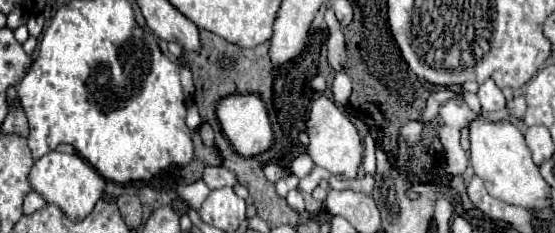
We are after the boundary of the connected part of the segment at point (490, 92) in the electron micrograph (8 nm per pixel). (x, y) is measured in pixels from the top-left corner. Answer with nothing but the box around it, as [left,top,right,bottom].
[477,79,505,111]

